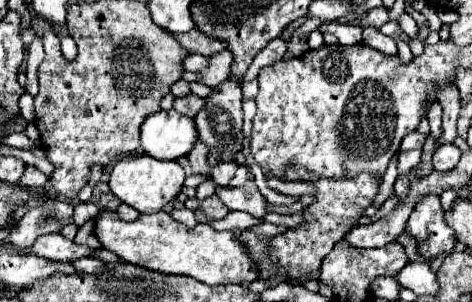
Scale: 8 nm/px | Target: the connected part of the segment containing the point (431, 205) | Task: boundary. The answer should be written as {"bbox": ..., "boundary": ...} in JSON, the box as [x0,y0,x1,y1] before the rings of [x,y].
{"bbox":[406,196,454,260],"boundary":[[[426,196],[422,198],[408,224],[406,234],[410,234],[418,244],[418,254],[422,254],[424,260],[432,260],[438,254],[448,254],[454,250],[454,230],[446,226],[444,210],[440,206],[440,198]]]}

